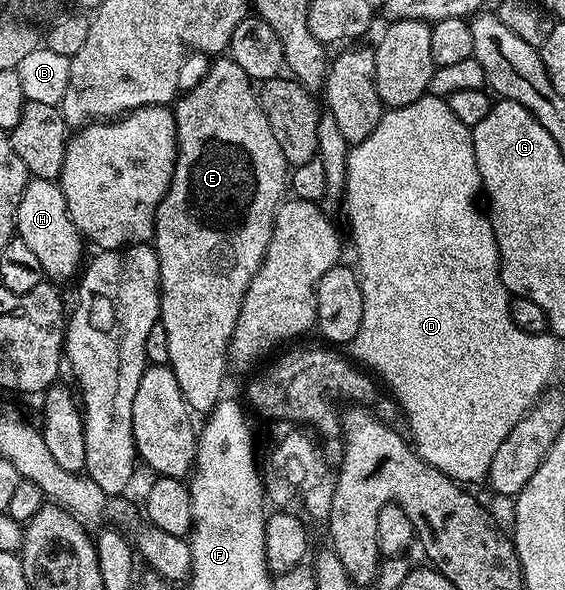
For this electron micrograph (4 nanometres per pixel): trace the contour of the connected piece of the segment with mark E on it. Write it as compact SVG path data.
M218 55L213 58L207 74L200 83L189 92L183 92L177 98L172 109L174 121L178 124L178 158L174 164L172 183L164 195L164 199L158 204L158 210L154 212L154 239L153 247L160 263L160 279L158 290L160 291L160 324L164 327L164 335L168 335L168 359L170 370L176 375L176 383L180 383L180 391L184 395L187 405L195 414L208 415L218 406L223 396L222 384L228 374L228 358L230 356L230 340L232 331L236 327L236 319L240 315L240 307L244 303L244 295L265 259L268 251L268 243L274 234L274 220L279 207L288 193L288 166L284 159L284 151L280 151L280 143L276 143L276 135L272 135L272 127L268 127L268 115L264 115L262 104L258 102L258 94L248 75L228 55Z

